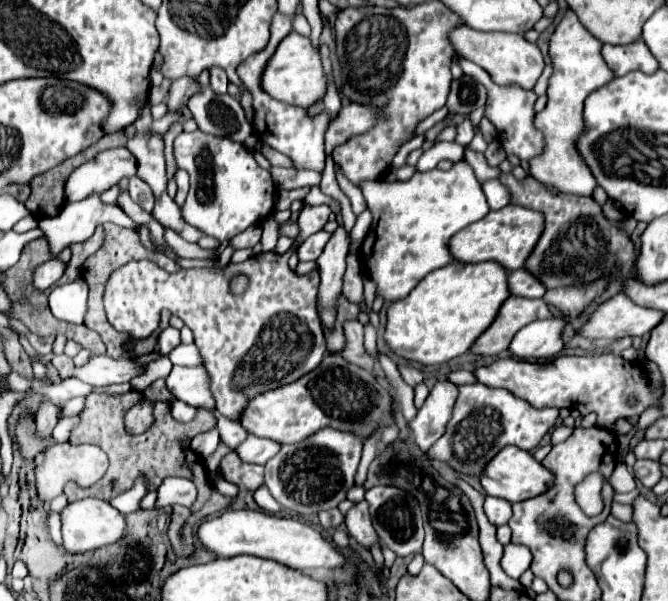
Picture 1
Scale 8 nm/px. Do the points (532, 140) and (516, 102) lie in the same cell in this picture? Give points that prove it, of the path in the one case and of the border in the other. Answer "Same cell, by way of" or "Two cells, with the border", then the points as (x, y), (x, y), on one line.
Same cell, by way of (523, 121)

